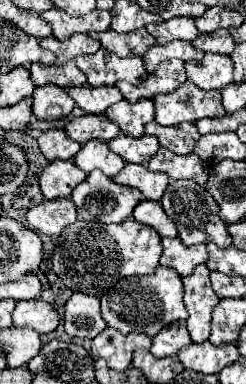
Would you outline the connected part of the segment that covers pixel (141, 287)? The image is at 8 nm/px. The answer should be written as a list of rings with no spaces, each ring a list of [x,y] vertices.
[[[159,266],[149,276],[121,278],[115,286],[111,286],[111,290],[107,290],[107,294],[101,296],[101,310],[103,310],[103,320],[121,334],[143,332],[149,338],[153,338],[159,330],[169,326],[171,322],[187,318],[187,310],[183,304],[181,276],[175,274],[175,270],[171,268]]]

